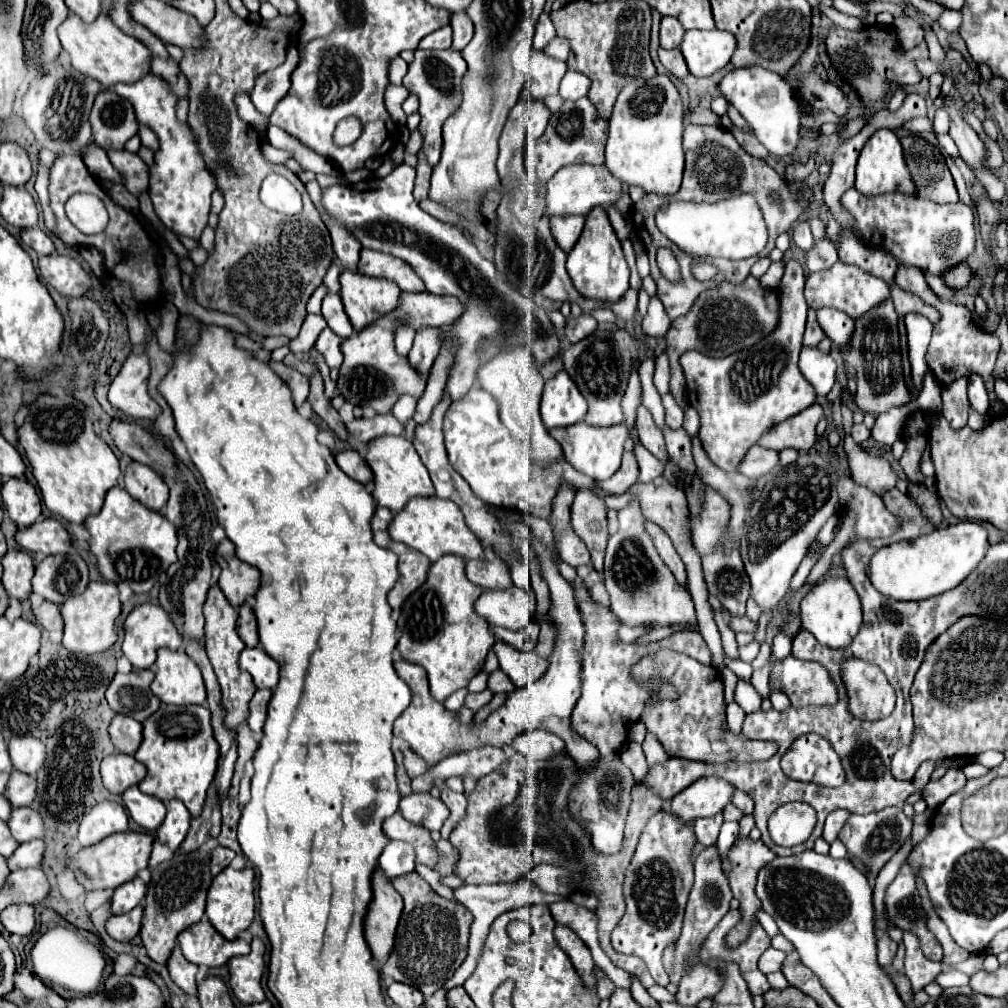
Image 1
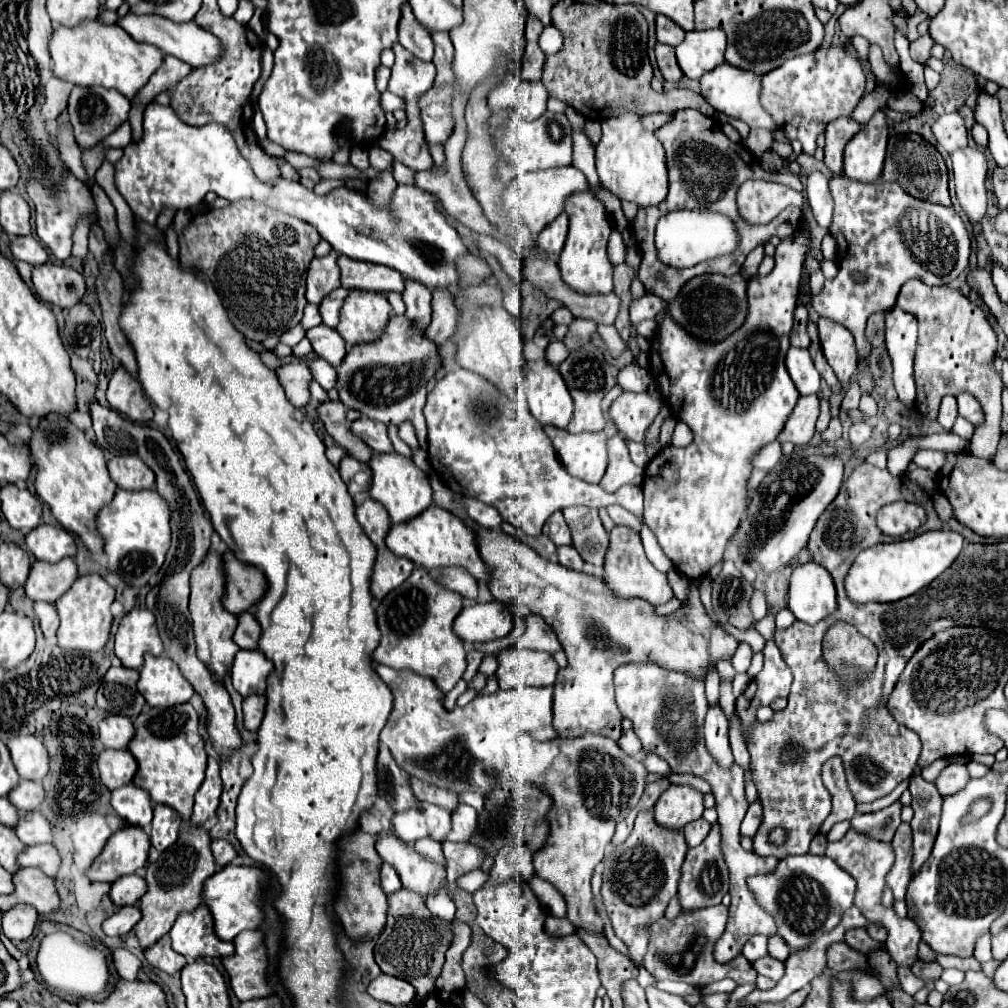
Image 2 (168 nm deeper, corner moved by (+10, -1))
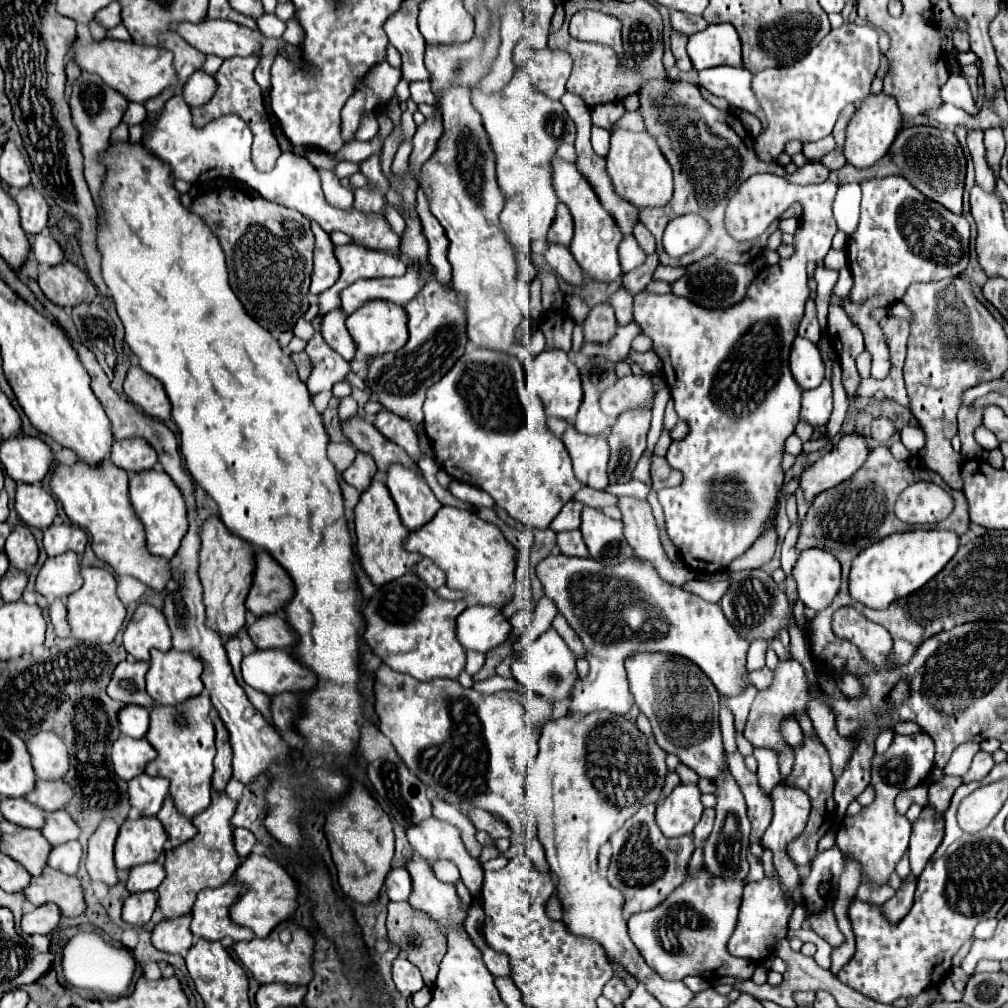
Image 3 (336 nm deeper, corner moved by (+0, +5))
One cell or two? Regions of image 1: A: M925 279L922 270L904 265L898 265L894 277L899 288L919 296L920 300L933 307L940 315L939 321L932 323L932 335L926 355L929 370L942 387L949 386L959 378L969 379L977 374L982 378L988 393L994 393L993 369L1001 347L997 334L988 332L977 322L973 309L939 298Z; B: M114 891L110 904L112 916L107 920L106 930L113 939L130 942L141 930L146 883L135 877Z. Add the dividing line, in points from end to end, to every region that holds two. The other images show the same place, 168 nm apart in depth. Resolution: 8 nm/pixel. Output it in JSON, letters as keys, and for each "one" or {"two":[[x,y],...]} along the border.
{"A":"one","B":{"two":[[142,903],[140,902],[135,905],[129,911],[112,915]]}}

